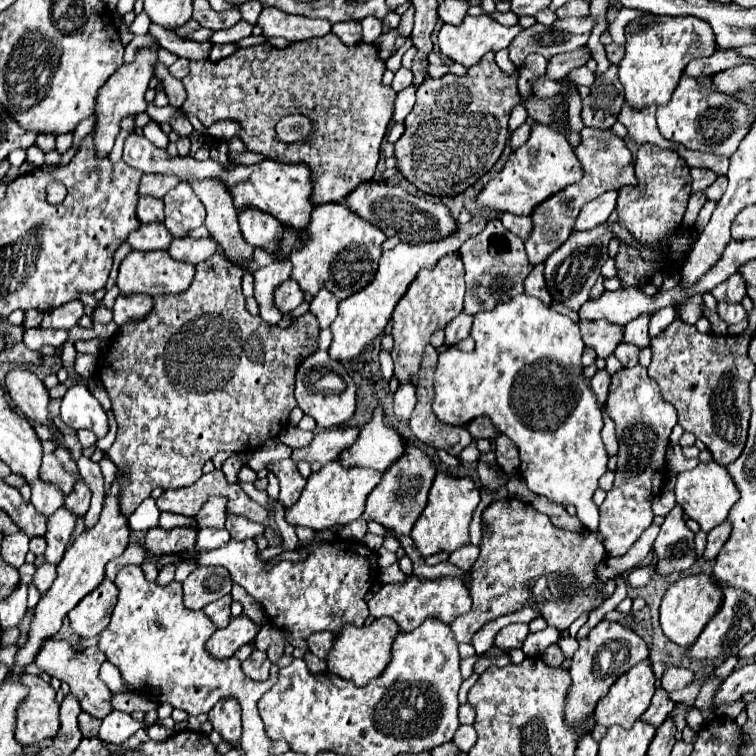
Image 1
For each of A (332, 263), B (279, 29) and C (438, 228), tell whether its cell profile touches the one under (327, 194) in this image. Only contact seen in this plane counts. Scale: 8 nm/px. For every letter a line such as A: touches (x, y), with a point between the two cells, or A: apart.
A: touches (328, 203)
B: touches (311, 38)
C: touches (355, 188)

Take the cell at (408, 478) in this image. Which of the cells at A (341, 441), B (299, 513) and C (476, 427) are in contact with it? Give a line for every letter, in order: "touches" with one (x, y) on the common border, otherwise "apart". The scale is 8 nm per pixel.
A: apart
B: touches (369, 493)
C: apart

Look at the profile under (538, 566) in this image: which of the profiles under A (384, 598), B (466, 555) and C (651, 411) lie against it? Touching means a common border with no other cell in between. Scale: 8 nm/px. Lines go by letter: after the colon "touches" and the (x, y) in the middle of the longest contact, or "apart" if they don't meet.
A: touches (470, 605)
B: touches (475, 560)
C: touches (605, 548)

